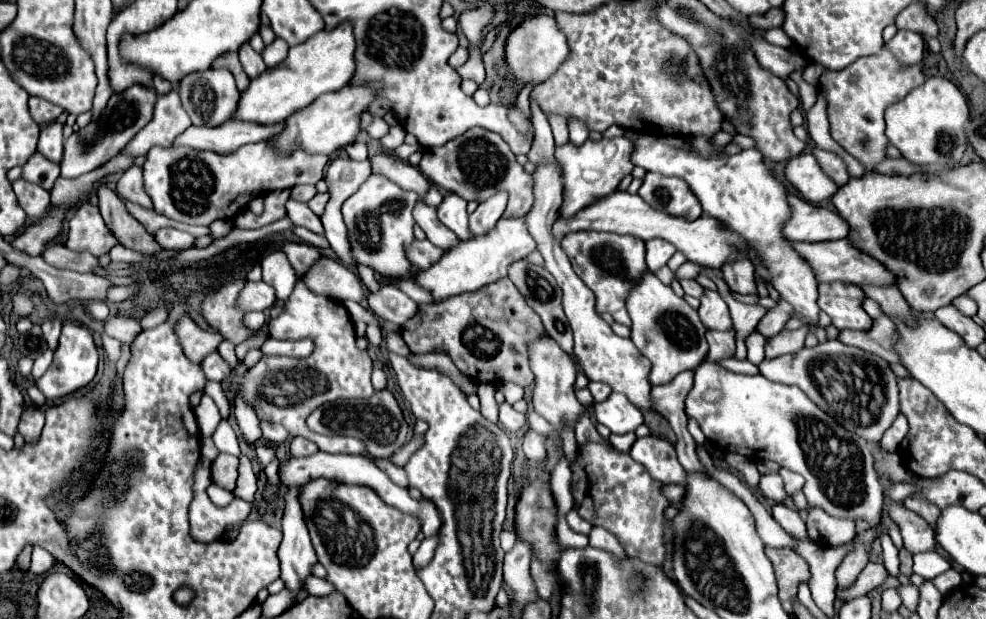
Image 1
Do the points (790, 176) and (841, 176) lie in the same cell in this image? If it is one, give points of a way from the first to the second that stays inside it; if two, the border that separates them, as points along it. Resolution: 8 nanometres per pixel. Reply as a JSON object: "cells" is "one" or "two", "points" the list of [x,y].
{"cells":"two","points":[[809,148],[823,173],[838,186]]}

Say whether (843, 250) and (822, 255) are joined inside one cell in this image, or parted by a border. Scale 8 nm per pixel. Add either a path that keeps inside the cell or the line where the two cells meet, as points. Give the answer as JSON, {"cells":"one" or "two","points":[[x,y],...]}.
{"cells":"one","points":[[826,249]]}

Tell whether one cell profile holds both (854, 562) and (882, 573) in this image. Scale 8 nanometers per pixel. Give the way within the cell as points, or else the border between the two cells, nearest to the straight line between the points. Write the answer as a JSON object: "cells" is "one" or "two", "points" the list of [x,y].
{"cells":"two","points":[[836,590],[845,592],[849,587],[852,587],[859,573],[863,571],[868,562]]}

